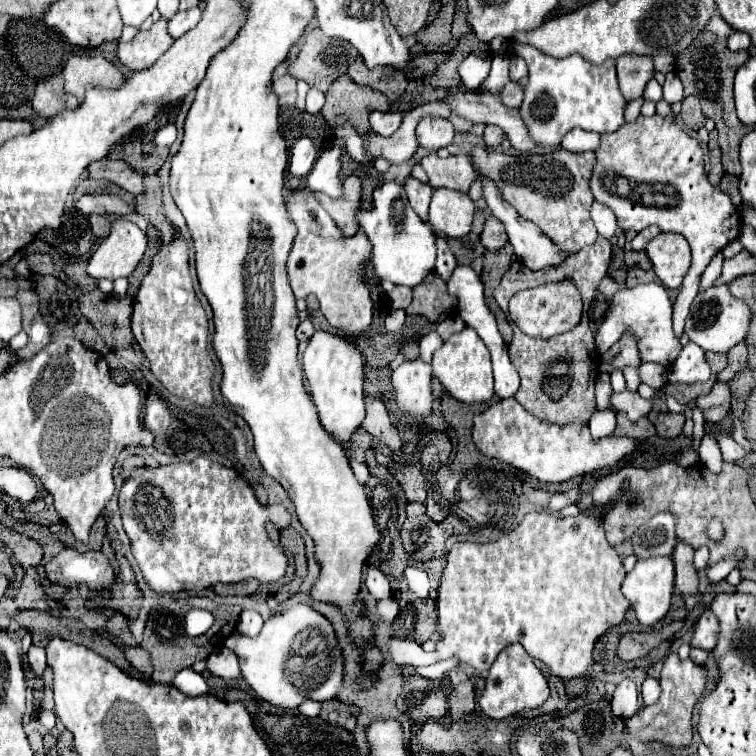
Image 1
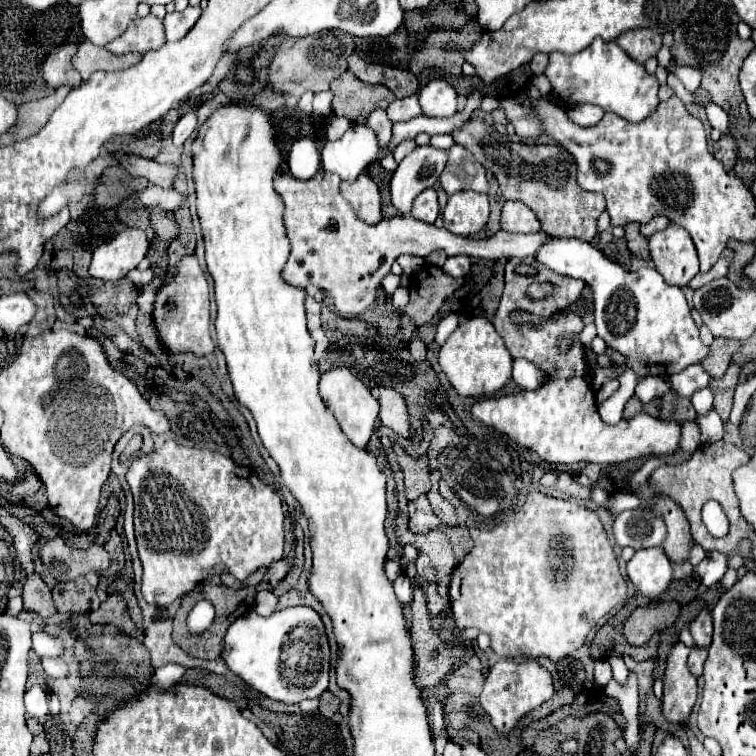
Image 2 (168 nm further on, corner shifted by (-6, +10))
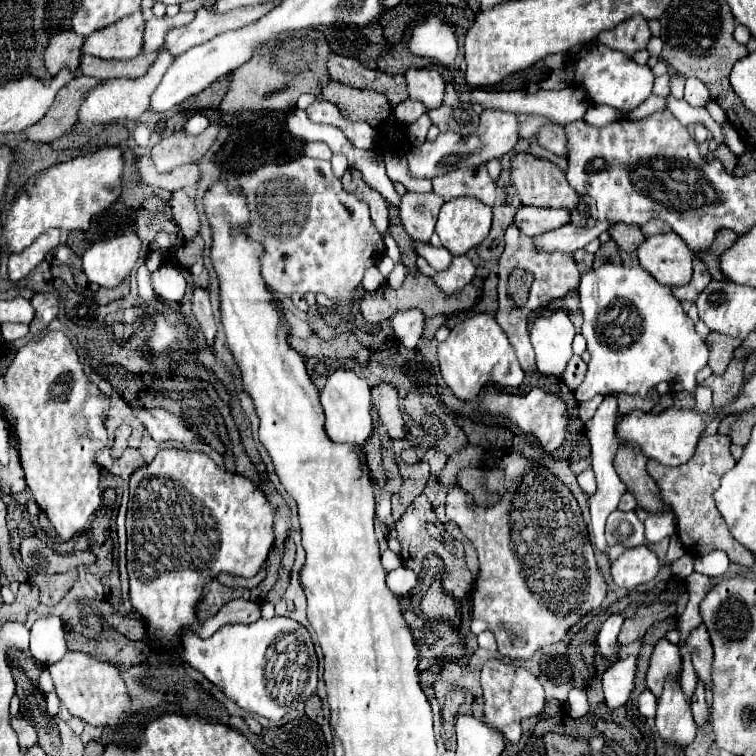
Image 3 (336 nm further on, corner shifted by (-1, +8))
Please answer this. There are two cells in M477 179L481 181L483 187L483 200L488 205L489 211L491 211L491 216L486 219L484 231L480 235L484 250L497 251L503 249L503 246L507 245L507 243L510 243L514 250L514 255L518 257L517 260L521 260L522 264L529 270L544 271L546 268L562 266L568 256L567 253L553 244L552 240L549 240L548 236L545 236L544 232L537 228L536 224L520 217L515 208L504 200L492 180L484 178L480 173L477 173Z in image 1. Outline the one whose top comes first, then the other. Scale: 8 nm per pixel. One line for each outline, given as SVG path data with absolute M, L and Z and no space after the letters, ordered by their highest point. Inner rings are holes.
M477 173L477 179L481 181L483 200L488 205L491 215L500 219L501 223L505 226L505 231L508 233L509 243L512 245L514 255L518 257L517 260L521 260L522 264L532 271L544 271L546 268L558 268L562 266L568 256L567 253L553 244L552 240L549 240L548 236L545 236L544 232L541 232L540 228L537 228L536 224L520 217L515 208L508 201L504 200L504 197L498 192L492 180L484 178L480 173Z
M491 215L486 219L484 231L480 235L480 241L484 245L484 250L497 251L509 243L508 233L500 219Z

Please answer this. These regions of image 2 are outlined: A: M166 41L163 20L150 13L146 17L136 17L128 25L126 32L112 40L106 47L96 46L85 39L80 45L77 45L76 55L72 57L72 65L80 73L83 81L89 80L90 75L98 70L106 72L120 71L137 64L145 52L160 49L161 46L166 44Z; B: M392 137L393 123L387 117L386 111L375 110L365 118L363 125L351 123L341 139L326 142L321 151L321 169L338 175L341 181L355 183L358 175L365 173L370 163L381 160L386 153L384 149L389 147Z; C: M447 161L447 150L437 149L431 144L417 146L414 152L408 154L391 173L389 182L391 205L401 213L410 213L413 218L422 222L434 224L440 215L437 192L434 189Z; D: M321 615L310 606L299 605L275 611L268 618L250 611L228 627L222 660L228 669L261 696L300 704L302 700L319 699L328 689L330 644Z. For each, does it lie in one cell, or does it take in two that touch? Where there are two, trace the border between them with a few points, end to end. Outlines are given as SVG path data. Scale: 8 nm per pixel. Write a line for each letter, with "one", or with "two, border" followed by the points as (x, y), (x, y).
A: two, border (104, 47), (116, 54), (138, 52), (141, 55)
B: two, border (363, 125), (371, 129), (375, 134), (377, 143), (384, 148)
C: two, border (433, 187), (429, 186), (422, 189), (413, 198), (410, 212)
D: one

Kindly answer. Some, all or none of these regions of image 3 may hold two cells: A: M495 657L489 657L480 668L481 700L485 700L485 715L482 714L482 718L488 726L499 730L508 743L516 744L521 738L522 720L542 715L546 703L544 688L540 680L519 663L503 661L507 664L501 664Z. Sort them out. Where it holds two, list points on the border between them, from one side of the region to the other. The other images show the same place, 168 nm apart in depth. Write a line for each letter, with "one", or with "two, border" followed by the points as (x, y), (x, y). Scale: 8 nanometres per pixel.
A: one

